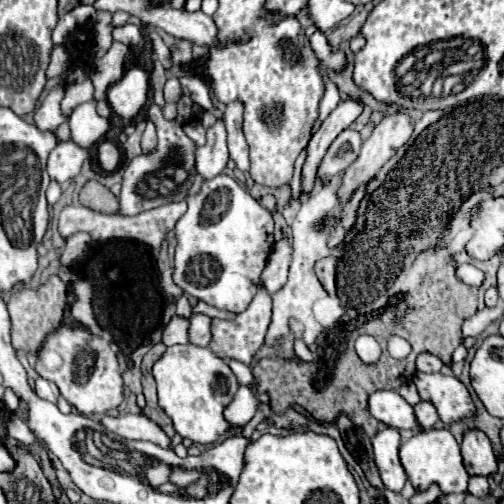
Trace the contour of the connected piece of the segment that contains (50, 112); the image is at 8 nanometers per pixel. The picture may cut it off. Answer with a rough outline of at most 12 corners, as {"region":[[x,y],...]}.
{"region":[[56,84],[34,112],[38,130],[56,132],[68,116],[60,102],[66,84]]}

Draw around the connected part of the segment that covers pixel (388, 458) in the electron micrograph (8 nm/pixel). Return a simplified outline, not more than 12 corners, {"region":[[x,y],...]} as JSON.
{"region":[[386,426],[372,438],[384,486],[400,492],[406,472],[400,432]]}

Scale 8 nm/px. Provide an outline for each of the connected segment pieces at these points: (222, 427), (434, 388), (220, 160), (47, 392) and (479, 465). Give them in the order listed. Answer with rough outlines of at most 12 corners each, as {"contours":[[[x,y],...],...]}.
{"contours":[[[170,346],[158,404],[194,444],[228,432],[238,380],[210,348]],[[416,372],[422,400],[436,404],[442,422],[476,414],[456,376]],[[224,120],[196,148],[196,172],[204,180],[224,172],[228,162]],[[36,378],[36,394],[56,402],[60,396],[56,384]],[[466,430],[460,448],[468,474],[490,476],[498,468],[490,438]]]}

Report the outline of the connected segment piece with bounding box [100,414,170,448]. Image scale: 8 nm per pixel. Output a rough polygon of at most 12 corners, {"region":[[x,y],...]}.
{"region":[[144,414],[100,418],[110,432],[170,448],[164,430]]}

